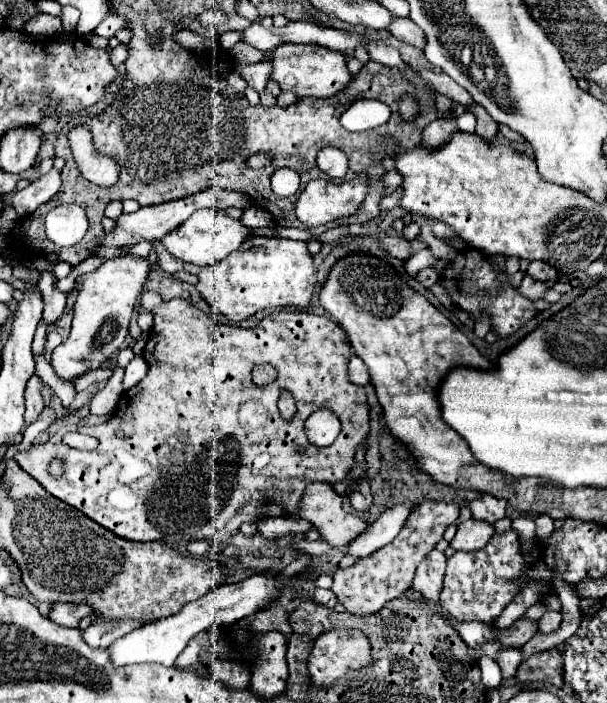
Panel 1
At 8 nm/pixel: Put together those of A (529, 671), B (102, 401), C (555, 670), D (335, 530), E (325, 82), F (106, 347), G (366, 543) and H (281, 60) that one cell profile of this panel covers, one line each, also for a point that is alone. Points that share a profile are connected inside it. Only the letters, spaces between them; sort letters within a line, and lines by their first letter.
A C
B
D
E H
F
G

